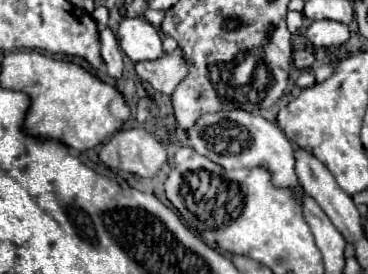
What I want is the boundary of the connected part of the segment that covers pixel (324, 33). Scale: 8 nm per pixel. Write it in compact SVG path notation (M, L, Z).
M314 21L306 29L306 39L316 47L324 51L336 51L348 43L348 27L338 21Z

